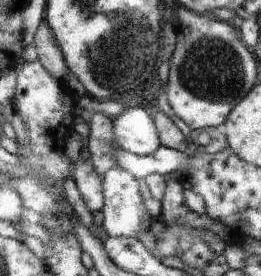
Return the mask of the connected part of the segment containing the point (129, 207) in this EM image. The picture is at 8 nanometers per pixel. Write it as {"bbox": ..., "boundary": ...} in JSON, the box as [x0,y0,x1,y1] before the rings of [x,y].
{"bbox":[102,167,152,237],"boundary":[[[119,167],[110,168],[102,175],[103,178],[103,194],[104,194],[104,209],[102,212],[102,230],[108,237],[134,237],[145,232],[145,228],[150,228],[152,216],[146,214],[146,208],[142,204],[140,198],[140,190],[138,190],[138,182],[130,176],[127,171]]]}

